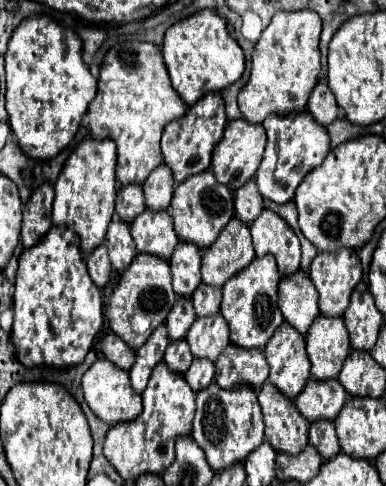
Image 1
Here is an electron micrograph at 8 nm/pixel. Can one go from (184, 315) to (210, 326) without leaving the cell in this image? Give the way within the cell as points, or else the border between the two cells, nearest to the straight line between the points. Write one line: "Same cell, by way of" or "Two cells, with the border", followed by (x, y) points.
Two cells, with the border (185, 339), (187, 333), (190, 331), (190, 328), (192, 327), (192, 324), (196, 321), (197, 317)

